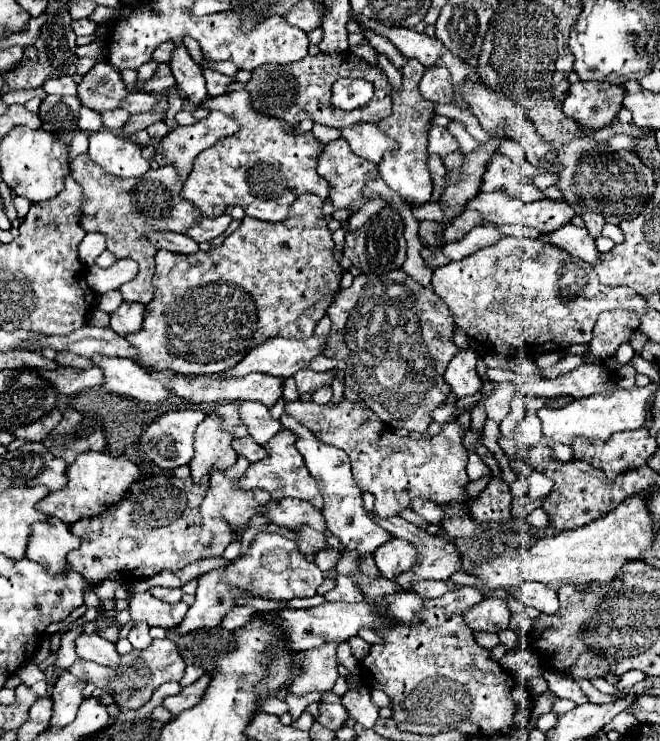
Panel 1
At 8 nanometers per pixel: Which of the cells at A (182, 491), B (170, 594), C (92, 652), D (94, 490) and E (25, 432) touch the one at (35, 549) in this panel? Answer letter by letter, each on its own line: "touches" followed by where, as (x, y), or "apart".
A: touches (77, 547)
B: apart
C: apart
D: touches (60, 520)
E: apart

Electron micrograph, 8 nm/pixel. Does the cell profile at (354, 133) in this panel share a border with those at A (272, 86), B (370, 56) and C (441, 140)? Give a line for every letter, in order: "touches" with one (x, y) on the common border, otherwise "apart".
A: touches (359, 122)
B: apart
C: apart

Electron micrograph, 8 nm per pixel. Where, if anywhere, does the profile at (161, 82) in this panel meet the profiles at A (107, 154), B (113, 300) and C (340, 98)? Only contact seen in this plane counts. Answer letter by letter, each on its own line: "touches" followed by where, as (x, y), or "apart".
A: apart
B: apart
C: apart

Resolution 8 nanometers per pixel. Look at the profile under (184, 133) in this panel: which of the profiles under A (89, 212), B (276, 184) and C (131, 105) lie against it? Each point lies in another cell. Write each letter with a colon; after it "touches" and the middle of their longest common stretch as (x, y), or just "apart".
A: touches (178, 171)
B: touches (218, 140)
C: apart

